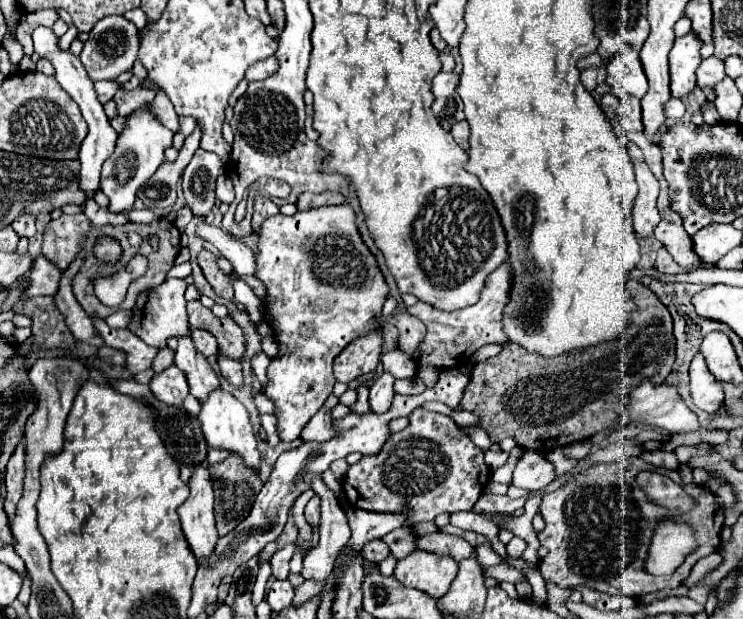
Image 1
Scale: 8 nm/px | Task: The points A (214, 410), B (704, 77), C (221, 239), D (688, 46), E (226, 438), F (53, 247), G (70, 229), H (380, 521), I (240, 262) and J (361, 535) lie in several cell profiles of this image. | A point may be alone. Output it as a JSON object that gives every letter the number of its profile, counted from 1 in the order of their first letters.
{"A":1,"B":2,"C":3,"D":4,"E":1,"F":5,"G":5,"H":6,"I":3,"J":6}

